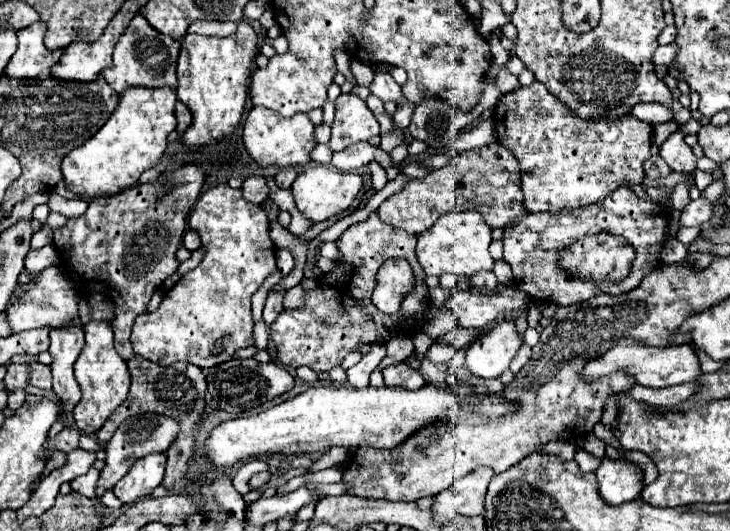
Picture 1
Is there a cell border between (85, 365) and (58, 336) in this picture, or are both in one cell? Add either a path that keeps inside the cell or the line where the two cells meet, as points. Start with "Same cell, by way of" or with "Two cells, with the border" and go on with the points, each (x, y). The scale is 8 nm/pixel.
Two cells, with the border (72, 413), (82, 397), (81, 388), (74, 376), (75, 361), (77, 361), (85, 346), (82, 326)

